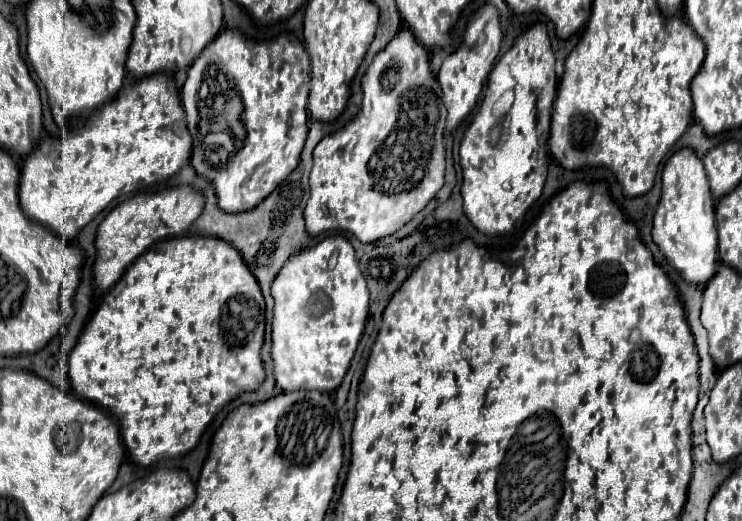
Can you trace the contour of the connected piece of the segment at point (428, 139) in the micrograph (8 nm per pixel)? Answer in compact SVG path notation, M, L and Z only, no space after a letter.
M399 30L385 50L373 58L361 80L361 90L363 102L357 116L341 130L325 136L313 150L313 170L309 176L311 198L305 206L305 226L311 236L327 230L339 230L351 232L363 244L369 244L397 232L405 222L421 212L443 186L443 130L447 110L443 104L441 86L429 68L429 50L413 38L411 30Z

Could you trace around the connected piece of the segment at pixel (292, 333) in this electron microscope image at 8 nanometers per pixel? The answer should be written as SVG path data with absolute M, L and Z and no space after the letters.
M325 238L317 246L311 246L307 250L301 250L299 254L293 254L285 264L283 270L275 276L275 282L271 284L271 296L275 300L273 308L273 322L271 322L271 358L275 368L275 380L277 386L285 392L293 390L319 390L319 392L333 392L357 350L357 344L361 340L365 320L369 314L369 290L365 284L363 274L359 272L353 246L347 238Z

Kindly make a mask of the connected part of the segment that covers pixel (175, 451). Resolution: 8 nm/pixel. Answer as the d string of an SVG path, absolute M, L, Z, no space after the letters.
M175 236L167 238L163 242L157 242L147 250L147 254L141 254L129 268L119 282L107 294L103 296L99 308L91 314L87 320L75 348L69 353L69 380L73 390L77 392L79 398L85 398L89 402L97 402L99 406L107 408L121 426L121 436L131 452L133 460L141 466L149 466L151 462L165 460L165 458L175 458L191 448L197 446L205 426L215 418L215 414L233 398L237 398L241 392L255 390L263 382L263 364L261 364L261 346L263 346L263 336L265 336L265 302L259 290L259 284L255 282L253 274L245 266L241 254L229 244L223 242L221 238L211 238L211 236Z

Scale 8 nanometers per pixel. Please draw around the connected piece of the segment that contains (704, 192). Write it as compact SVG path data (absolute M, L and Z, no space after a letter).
M693 148L677 150L663 168L661 200L653 218L653 242L661 248L667 262L691 284L705 284L717 270L715 200L703 162Z

